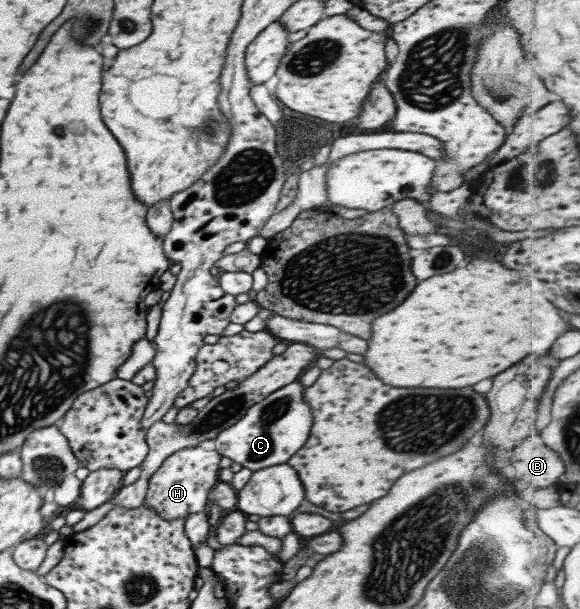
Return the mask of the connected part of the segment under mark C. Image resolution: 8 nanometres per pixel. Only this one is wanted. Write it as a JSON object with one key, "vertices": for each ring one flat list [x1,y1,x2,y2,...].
{"vertices":[[295,380,277,391,272,391,259,400,259,403,251,405,241,419,215,435,214,451,251,472,285,463,305,443,309,435,311,413,307,403,303,403,301,399,303,389,303,385]]}

